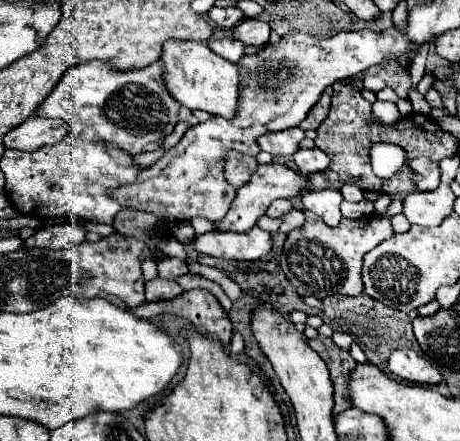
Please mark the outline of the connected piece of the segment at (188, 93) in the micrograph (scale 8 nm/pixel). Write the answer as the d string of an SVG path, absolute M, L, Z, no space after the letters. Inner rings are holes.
M166 41L162 45L162 57L160 61L164 63L164 73L162 79L166 81L168 93L188 109L202 109L210 115L220 115L220 117L234 117L236 111L236 75L238 67L216 53L212 53L206 43L196 43L196 41Z

